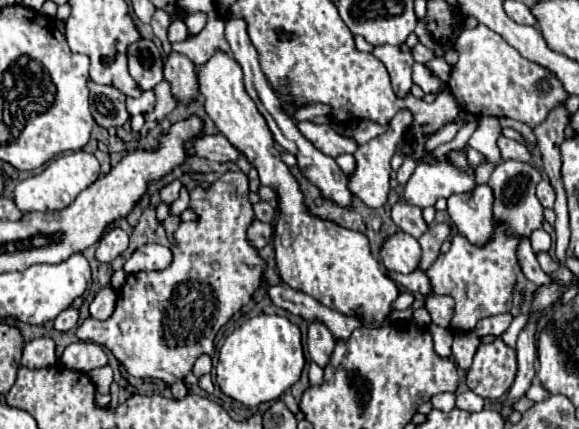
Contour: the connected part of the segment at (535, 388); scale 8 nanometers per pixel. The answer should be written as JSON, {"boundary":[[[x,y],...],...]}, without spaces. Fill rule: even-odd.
{"boundary":[[[534,379],[534,381],[532,381],[532,387],[530,387],[528,393],[526,393],[526,397],[532,399],[532,401],[544,401],[544,399],[550,397],[550,393],[548,393],[546,389],[542,389],[542,385],[540,385],[538,379]]]}

